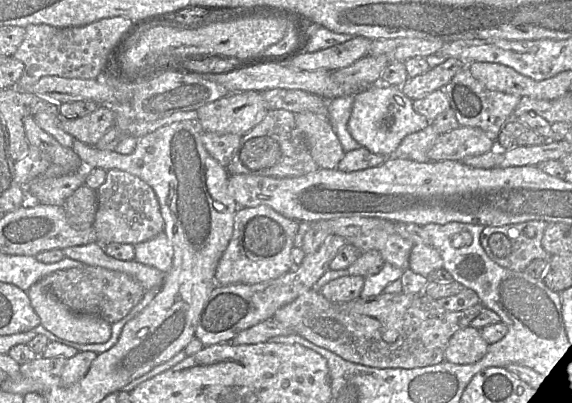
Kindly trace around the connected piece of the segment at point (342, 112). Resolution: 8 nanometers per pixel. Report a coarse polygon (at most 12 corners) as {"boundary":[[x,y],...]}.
{"boundary":[[354,95],[328,102],[328,120],[344,153],[359,149],[348,131]]}

